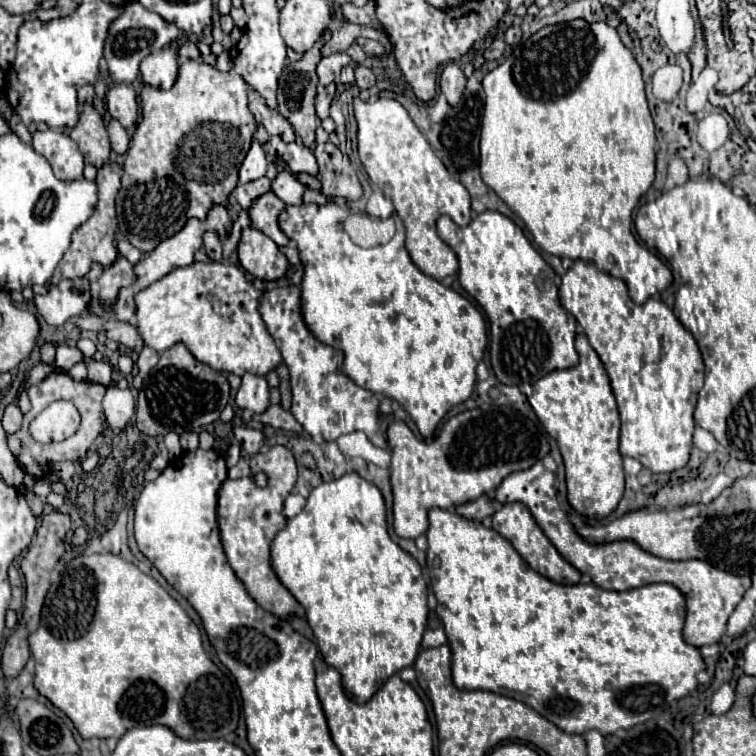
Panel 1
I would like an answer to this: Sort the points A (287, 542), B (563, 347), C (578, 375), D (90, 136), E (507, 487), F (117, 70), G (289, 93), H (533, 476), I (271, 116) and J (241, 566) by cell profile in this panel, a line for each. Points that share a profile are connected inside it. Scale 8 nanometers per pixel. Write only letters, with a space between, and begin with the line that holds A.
A
B
C
D
E H
F
G
I
J

